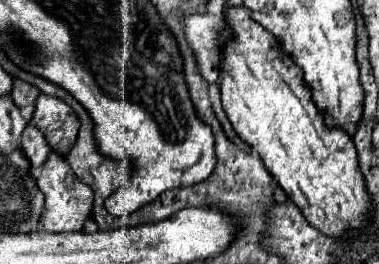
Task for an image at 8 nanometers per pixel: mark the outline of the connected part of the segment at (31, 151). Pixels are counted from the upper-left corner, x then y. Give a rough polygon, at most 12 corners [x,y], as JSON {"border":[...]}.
{"border":[[28,121],[22,133],[24,155],[32,169],[50,153],[42,131]]}

